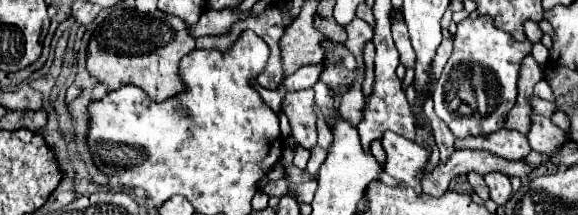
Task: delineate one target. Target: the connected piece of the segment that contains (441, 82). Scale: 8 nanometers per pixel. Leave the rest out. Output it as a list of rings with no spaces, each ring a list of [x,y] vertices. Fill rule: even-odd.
[[[476,16],[457,24],[454,52],[444,66],[442,76],[434,84],[434,112],[446,122],[454,138],[492,134],[502,128],[508,110],[518,96],[518,72],[532,44],[516,42],[512,34],[494,26],[492,18]]]

